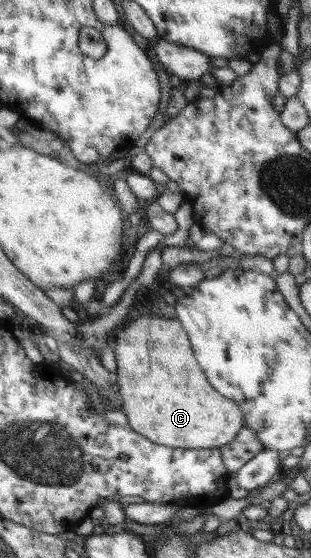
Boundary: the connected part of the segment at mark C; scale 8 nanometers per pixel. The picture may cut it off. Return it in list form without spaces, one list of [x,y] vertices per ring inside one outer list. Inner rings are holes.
[[[139,317],[117,333],[114,379],[131,429],[159,445],[213,449],[228,444],[244,426],[239,406],[211,387],[177,318]]]

